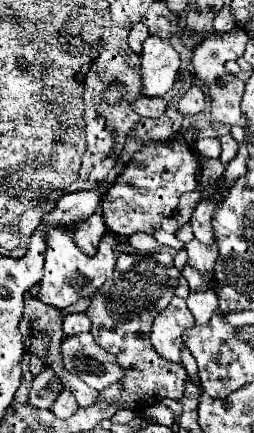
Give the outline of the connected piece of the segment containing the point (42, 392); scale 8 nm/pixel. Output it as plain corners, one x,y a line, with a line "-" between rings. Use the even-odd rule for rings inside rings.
45,366
31,382
31,390
29,390
29,404
35,408
45,408
51,410
57,396
61,394
63,386
59,376
53,372
53,368

